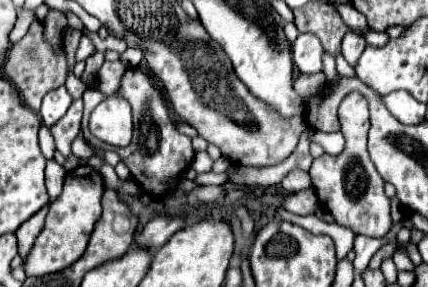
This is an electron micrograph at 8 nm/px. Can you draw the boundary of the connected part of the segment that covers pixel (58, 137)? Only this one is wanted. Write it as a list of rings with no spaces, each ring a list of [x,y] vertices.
[[[73,100],[67,114],[49,128],[51,136],[55,138],[55,146],[63,156],[71,154],[71,142],[81,130],[81,114],[83,114],[83,102]]]

